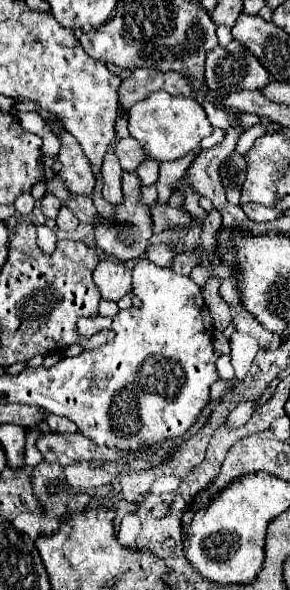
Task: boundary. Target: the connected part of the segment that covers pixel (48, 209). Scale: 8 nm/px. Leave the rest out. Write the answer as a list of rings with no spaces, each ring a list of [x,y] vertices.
[[[47,193],[45,199],[41,201],[41,211],[43,211],[43,215],[49,217],[49,219],[55,219],[55,217],[57,217],[59,207],[61,207],[59,199],[55,199],[55,195],[51,195],[51,193]]]

